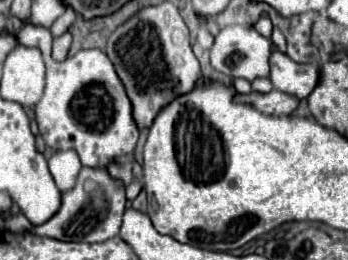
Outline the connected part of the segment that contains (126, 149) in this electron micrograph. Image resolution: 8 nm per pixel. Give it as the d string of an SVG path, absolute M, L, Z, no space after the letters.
M79 50L75 56L57 62L45 58L47 84L45 94L35 106L39 132L53 150L73 148L83 166L107 168L117 156L135 152L139 140L139 126L133 118L133 104L125 94L113 64L103 50Z

